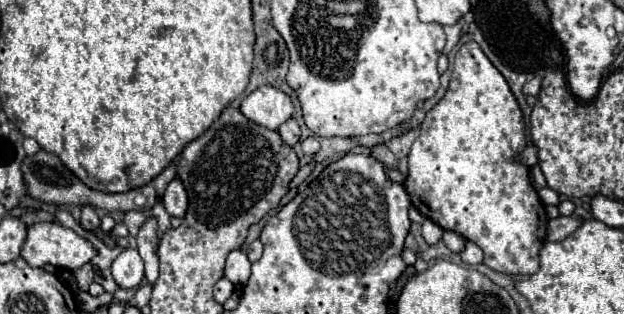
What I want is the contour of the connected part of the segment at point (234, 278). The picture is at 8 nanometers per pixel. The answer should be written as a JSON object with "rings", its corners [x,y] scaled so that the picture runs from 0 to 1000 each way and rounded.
{"rings":[[[372,796],[362,822],[362,860],[359,879],[378,911],[378,924],[388,924],[401,885],[401,847],[404,834],[388,796]]]}

